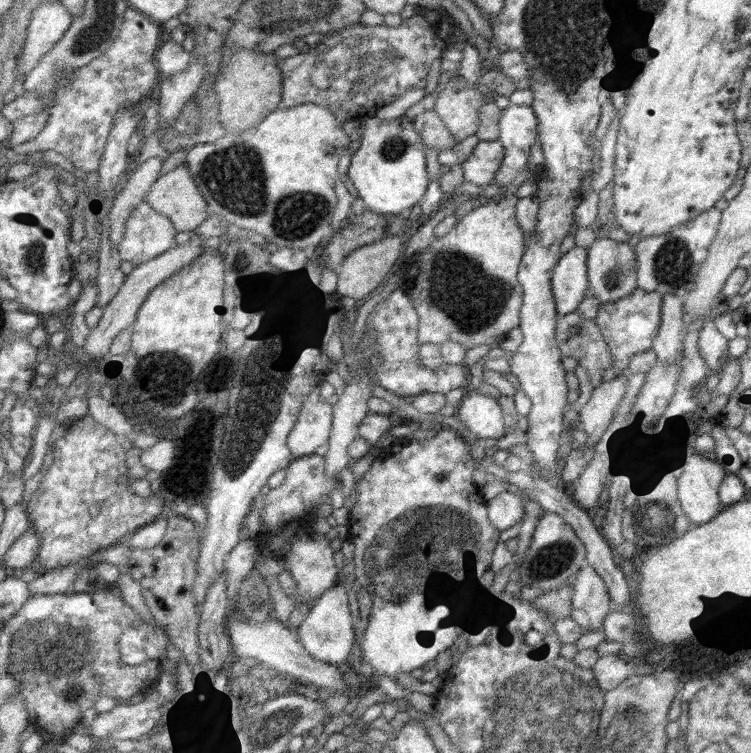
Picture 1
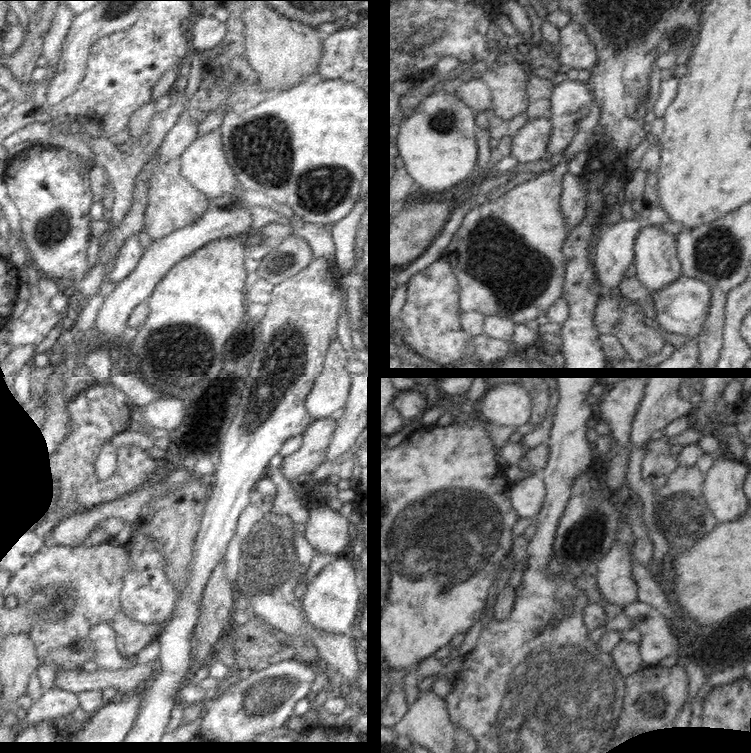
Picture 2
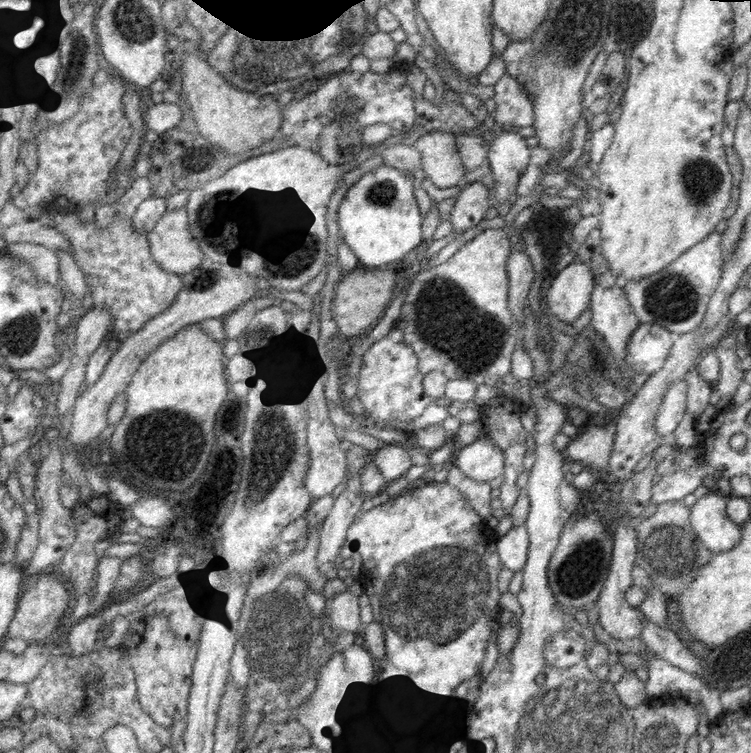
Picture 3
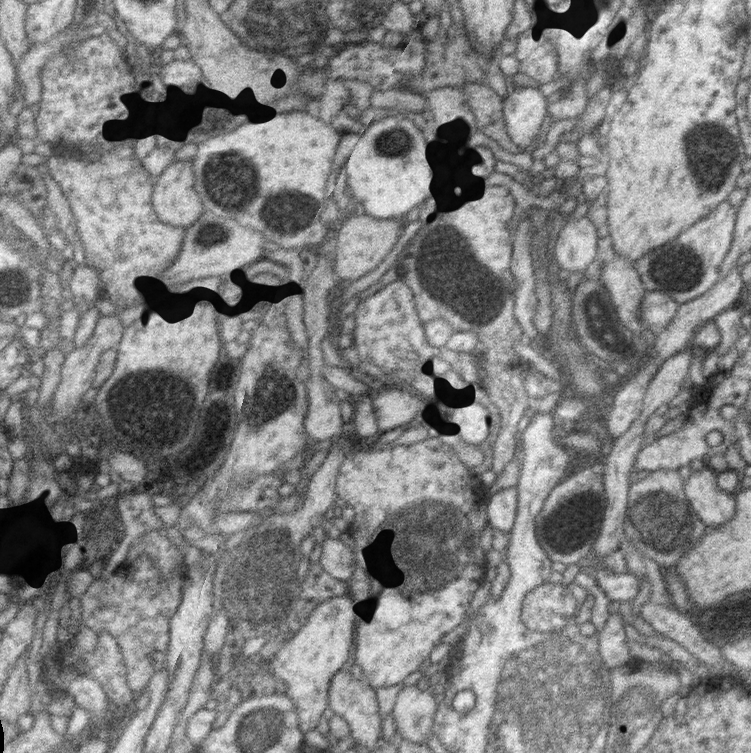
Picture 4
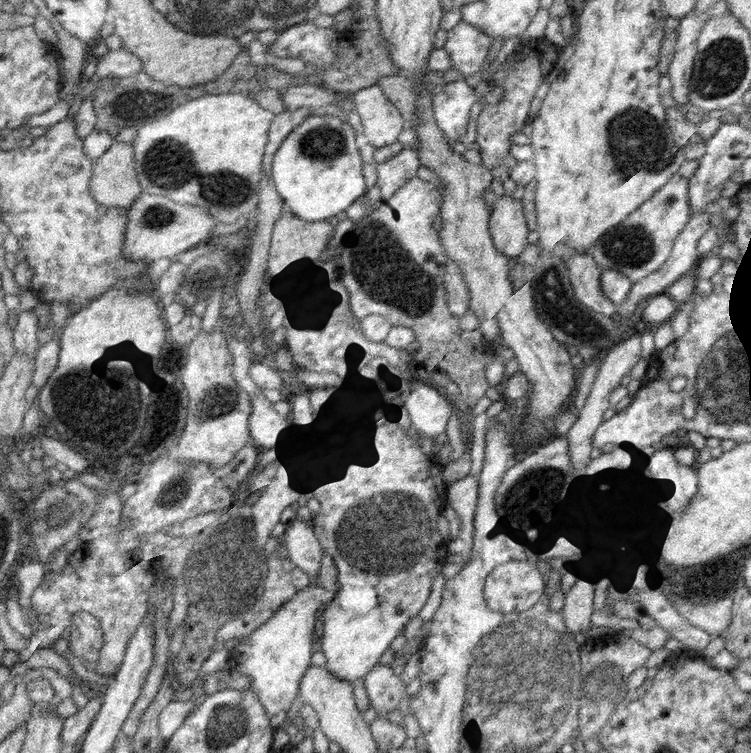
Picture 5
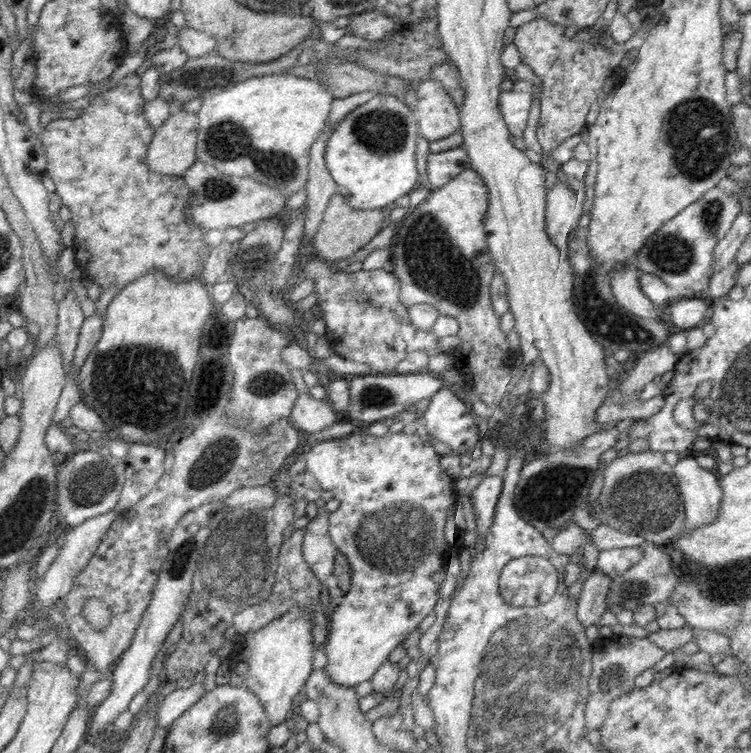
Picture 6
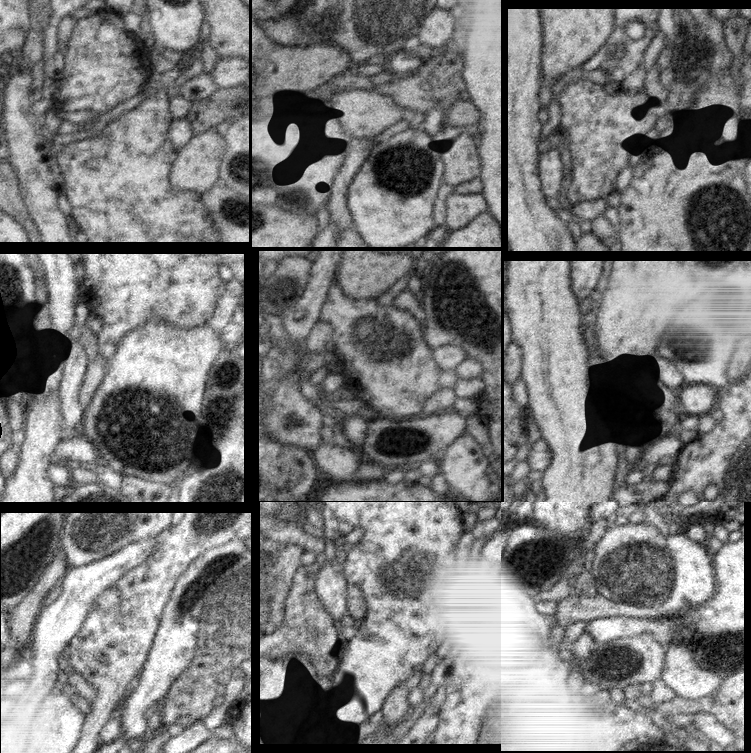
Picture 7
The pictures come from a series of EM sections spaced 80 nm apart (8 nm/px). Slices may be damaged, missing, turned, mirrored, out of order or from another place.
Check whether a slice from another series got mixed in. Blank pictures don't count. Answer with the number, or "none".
none

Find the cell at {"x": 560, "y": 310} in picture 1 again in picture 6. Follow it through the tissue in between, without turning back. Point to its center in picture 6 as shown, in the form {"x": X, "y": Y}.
{"x": 562, "y": 203}

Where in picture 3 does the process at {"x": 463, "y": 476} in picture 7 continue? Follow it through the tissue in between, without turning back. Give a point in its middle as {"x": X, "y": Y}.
{"x": 482, "y": 461}

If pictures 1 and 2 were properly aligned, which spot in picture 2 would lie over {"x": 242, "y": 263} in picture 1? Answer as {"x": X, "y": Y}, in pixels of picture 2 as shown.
{"x": 267, "y": 237}

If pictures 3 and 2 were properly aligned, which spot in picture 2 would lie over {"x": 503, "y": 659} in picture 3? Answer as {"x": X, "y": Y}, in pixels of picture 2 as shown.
{"x": 504, "y": 609}

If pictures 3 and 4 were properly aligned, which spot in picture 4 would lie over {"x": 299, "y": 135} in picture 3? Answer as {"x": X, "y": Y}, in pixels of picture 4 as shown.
{"x": 307, "y": 101}

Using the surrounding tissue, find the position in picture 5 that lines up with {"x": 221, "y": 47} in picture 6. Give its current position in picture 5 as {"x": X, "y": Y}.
{"x": 159, "y": 69}

